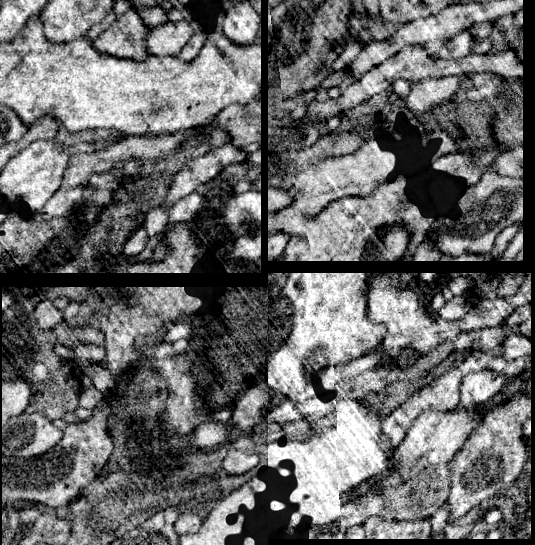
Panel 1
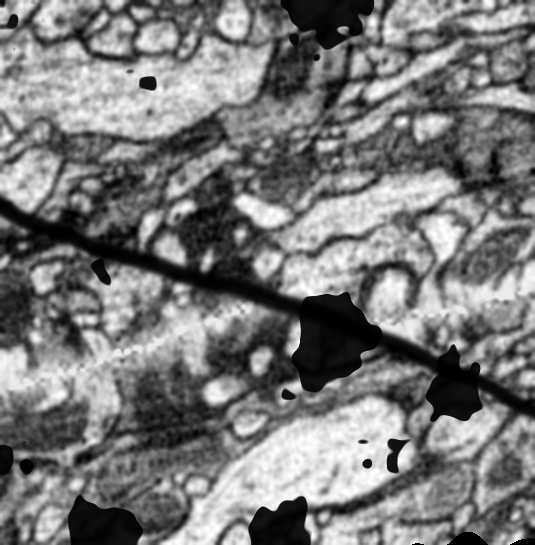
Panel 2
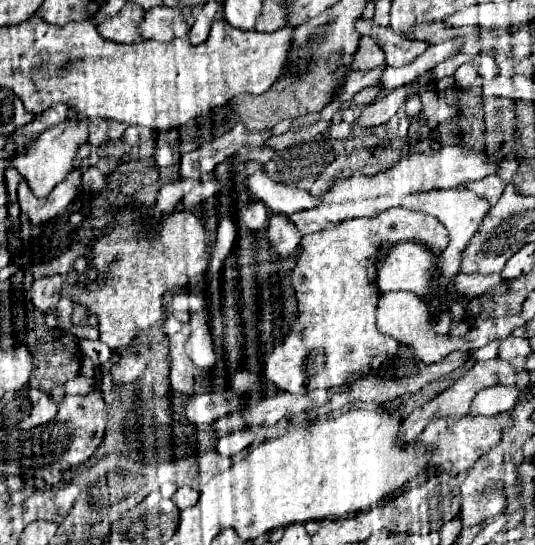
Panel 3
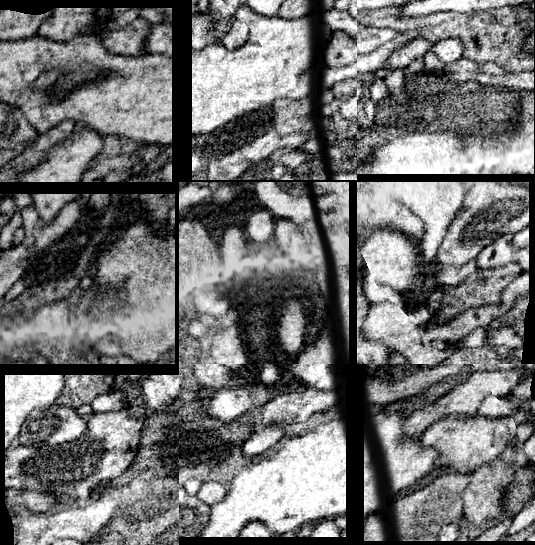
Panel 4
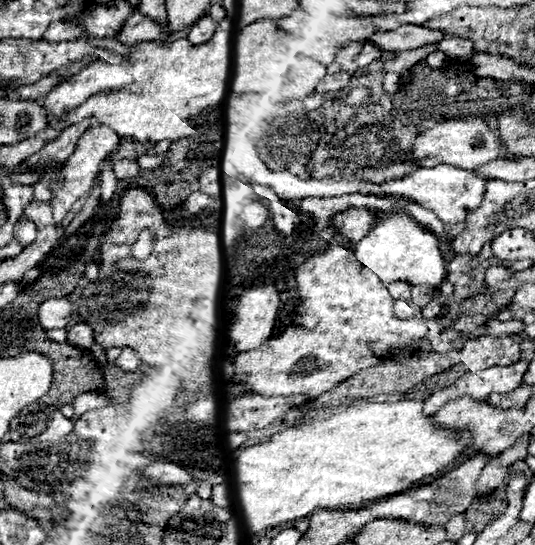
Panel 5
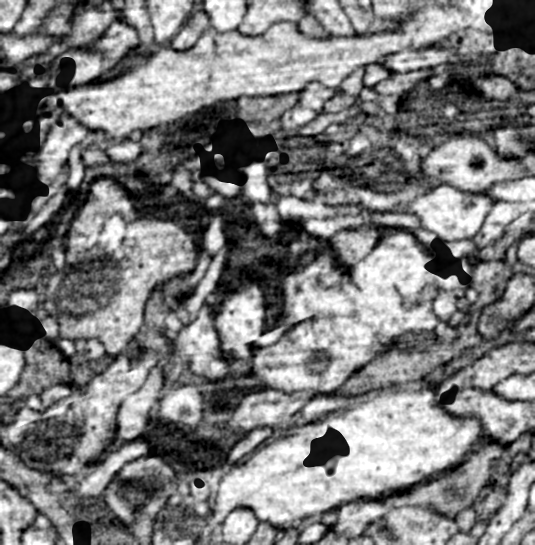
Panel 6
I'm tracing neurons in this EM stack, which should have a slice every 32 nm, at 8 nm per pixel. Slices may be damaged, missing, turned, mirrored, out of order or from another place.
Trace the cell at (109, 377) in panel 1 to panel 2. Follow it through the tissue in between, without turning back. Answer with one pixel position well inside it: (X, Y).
(98, 342)

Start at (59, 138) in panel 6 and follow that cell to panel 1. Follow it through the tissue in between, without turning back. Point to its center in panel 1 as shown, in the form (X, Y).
(33, 176)

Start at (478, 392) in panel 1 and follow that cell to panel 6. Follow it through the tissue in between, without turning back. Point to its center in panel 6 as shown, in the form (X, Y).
(526, 388)

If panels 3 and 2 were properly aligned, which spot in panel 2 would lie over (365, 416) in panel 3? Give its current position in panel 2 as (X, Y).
(380, 397)

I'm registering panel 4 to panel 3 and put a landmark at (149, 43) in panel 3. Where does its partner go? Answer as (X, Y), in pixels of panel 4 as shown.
(161, 58)

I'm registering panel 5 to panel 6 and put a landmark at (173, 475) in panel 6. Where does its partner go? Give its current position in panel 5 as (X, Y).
(193, 481)

